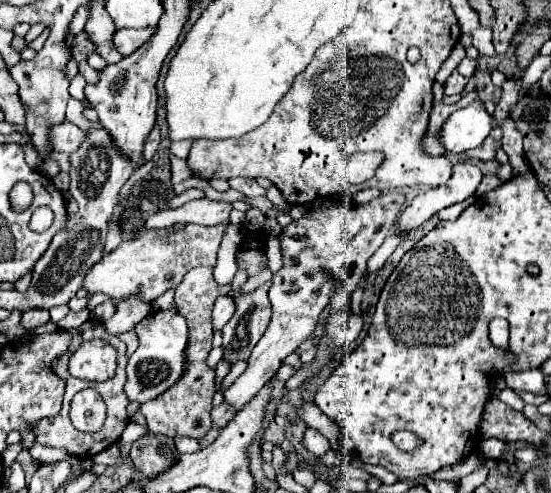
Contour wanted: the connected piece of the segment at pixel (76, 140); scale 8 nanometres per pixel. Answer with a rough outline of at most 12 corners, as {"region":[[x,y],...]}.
{"region":[[72,122],[52,126],[56,152],[76,152],[86,134]]}

